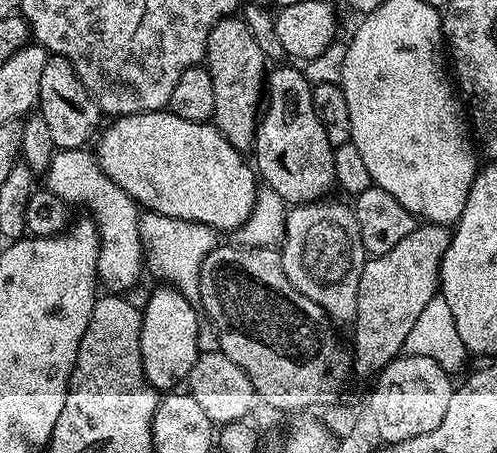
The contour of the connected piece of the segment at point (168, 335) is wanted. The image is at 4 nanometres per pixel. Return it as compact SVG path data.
M160 287L149 297L149 302L143 305L141 315L141 358L145 378L158 391L173 391L177 385L188 378L191 367L198 355L197 321L198 310L194 302L184 297L178 289Z

